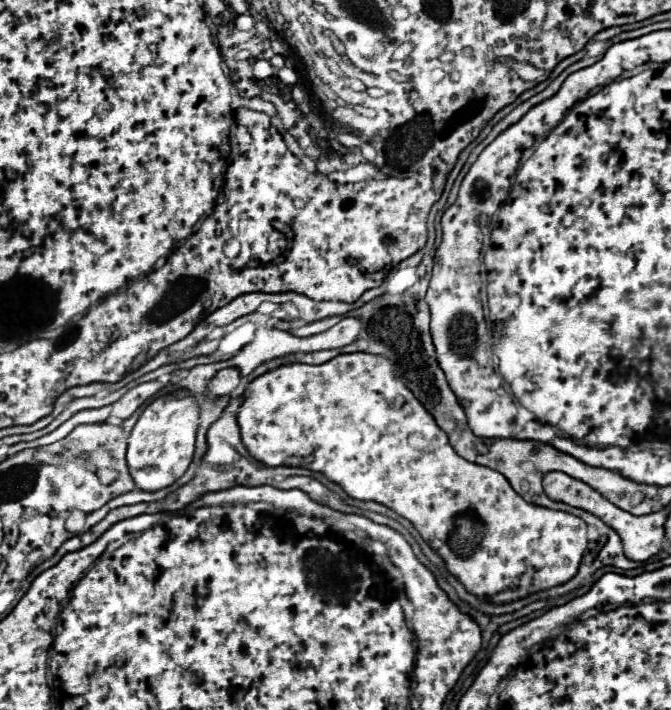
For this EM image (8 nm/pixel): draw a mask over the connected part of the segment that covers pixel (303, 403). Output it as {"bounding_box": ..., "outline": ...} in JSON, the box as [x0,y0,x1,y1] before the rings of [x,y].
{"bounding_box":[237,352,587,598],"outline":[[[357,352],[357,354],[339,354],[335,356],[333,360],[325,362],[325,364],[319,364],[319,366],[311,366],[311,364],[289,364],[289,366],[281,366],[277,370],[271,370],[263,376],[259,376],[257,380],[253,380],[251,384],[247,384],[245,388],[245,400],[239,408],[239,414],[237,414],[237,422],[239,422],[239,428],[241,428],[241,438],[243,438],[243,444],[247,446],[249,454],[263,462],[265,466],[303,466],[303,468],[309,468],[313,472],[321,472],[323,476],[327,476],[331,482],[339,484],[351,498],[357,498],[357,500],[373,500],[373,502],[379,502],[383,506],[389,506],[391,510],[395,510],[397,514],[401,514],[403,518],[407,518],[415,528],[417,532],[423,536],[423,540],[433,540],[433,538],[439,538],[439,540],[447,540],[449,534],[456,526],[457,515],[464,513],[468,509],[476,511],[477,516],[481,516],[481,520],[485,520],[485,528],[489,528],[489,532],[485,532],[485,540],[481,540],[481,544],[477,546],[477,552],[473,552],[473,556],[455,556],[455,552],[451,548],[447,548],[449,544],[443,544],[443,548],[439,548],[437,552],[441,554],[441,558],[445,560],[445,566],[447,570],[457,576],[461,580],[461,584],[475,596],[481,596],[481,598],[491,598],[495,596],[497,592],[505,590],[505,588],[517,588],[519,584],[519,576],[527,570],[527,566],[533,568],[533,584],[531,586],[537,586],[535,590],[545,590],[545,588],[551,588],[551,586],[557,586],[557,584],[563,584],[567,582],[569,578],[575,576],[577,568],[579,568],[579,562],[581,562],[581,556],[587,548],[587,526],[581,518],[573,516],[573,514],[567,514],[567,512],[559,512],[559,510],[549,510],[549,508],[543,508],[543,506],[535,506],[535,504],[529,504],[525,502],[513,488],[511,484],[507,482],[507,478],[491,468],[485,468],[485,466],[479,466],[479,464],[473,464],[469,460],[463,460],[453,448],[451,444],[447,442],[447,434],[435,424],[433,416],[415,400],[415,396],[411,394],[411,390],[399,380],[399,376],[395,378],[395,368],[393,364],[383,358],[383,356],[375,356],[375,354],[365,354],[365,352]]]}

